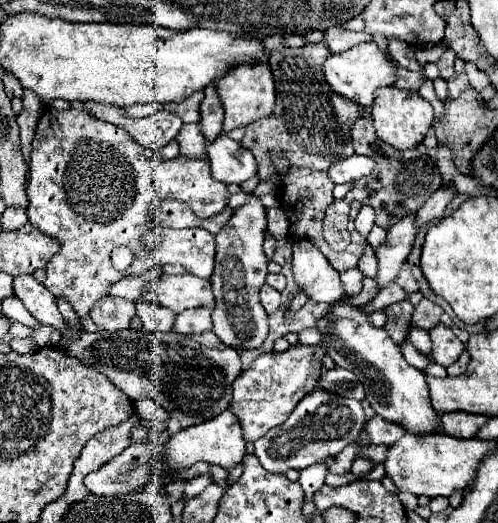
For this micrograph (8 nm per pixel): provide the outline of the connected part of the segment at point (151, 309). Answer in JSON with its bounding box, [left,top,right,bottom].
[135,301,175,333]

